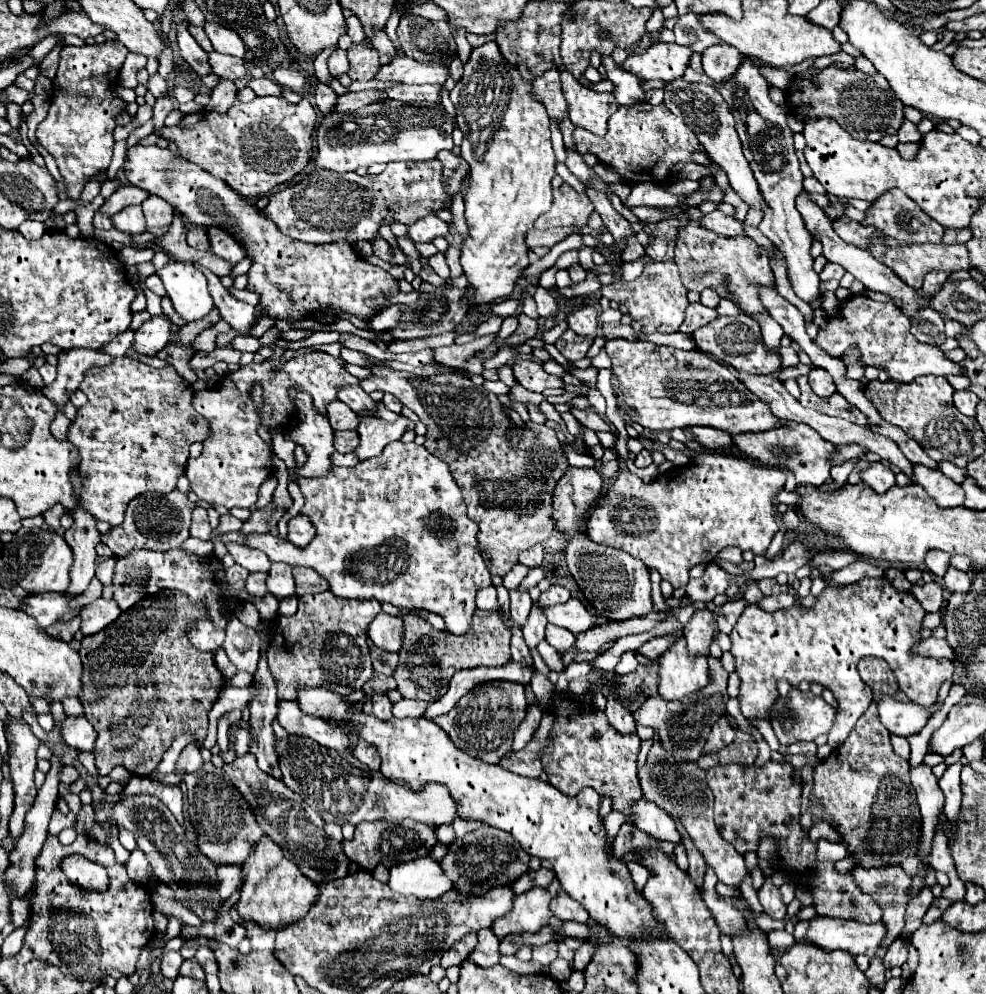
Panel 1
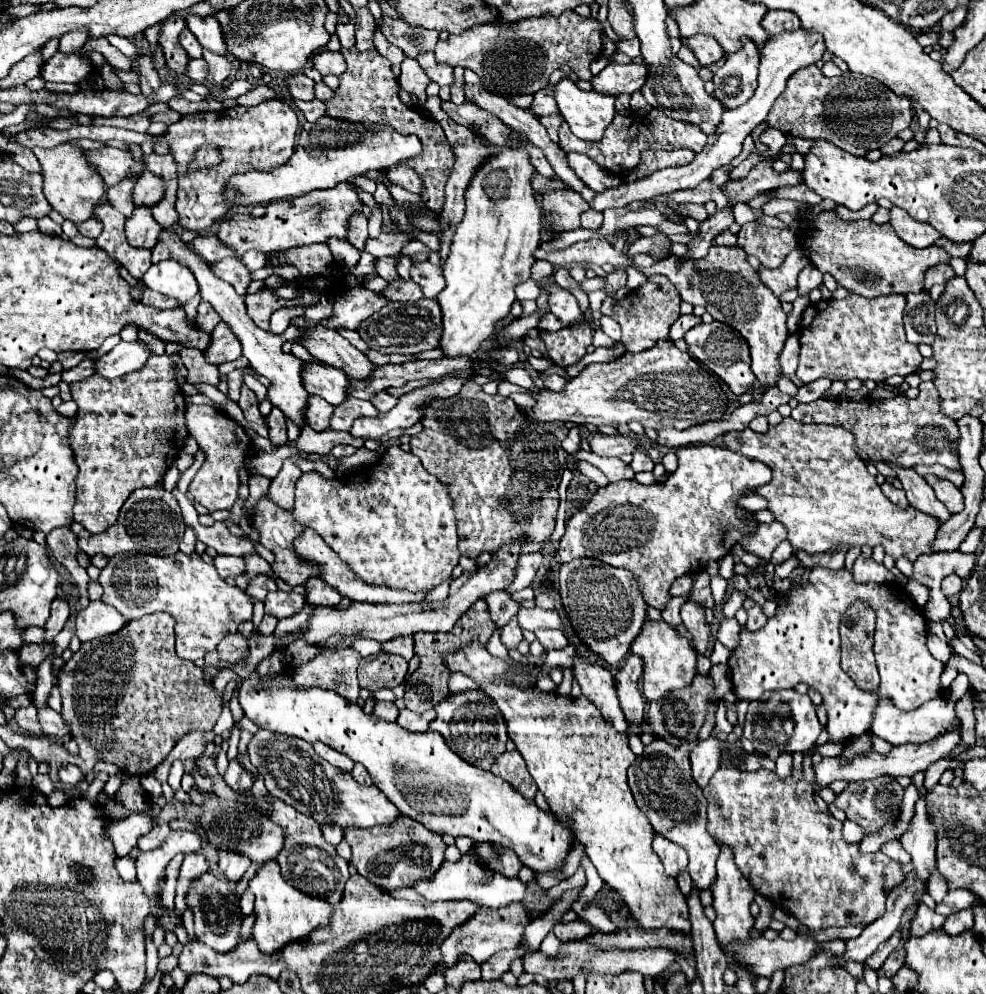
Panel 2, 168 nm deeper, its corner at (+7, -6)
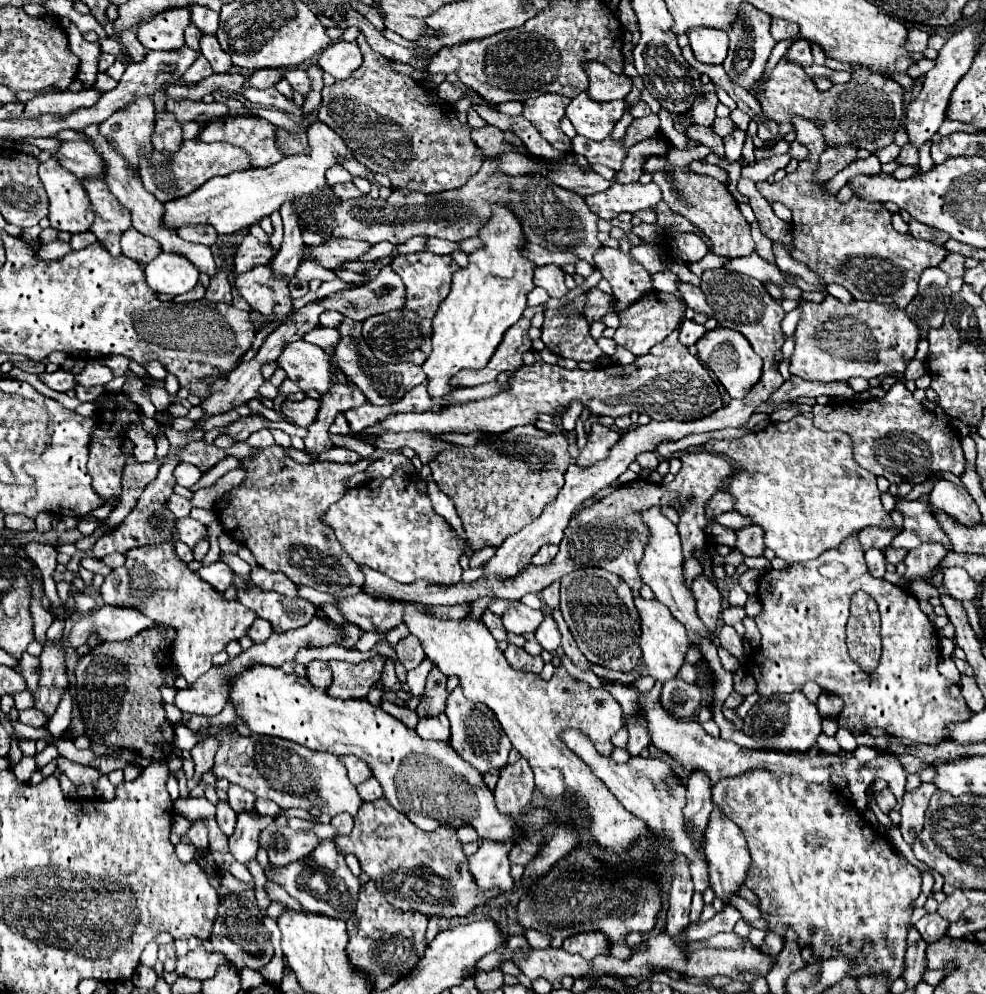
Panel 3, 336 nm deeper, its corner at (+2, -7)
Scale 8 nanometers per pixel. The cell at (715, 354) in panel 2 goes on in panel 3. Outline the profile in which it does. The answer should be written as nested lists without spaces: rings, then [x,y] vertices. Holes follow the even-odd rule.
[[[712,329],[706,331],[706,335],[702,335],[696,343],[698,347],[698,359],[708,365],[710,371],[714,371],[714,375],[720,379],[720,383],[726,387],[726,391],[730,393],[730,397],[740,399],[744,397],[752,385],[756,383],[756,379],[760,379],[760,367],[762,367],[762,359],[752,351],[748,339],[732,329]]]

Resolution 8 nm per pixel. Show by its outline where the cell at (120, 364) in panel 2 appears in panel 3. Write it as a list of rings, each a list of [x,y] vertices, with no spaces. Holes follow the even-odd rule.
[[[88,361],[86,367],[82,369],[82,373],[76,375],[76,381],[80,385],[106,385],[114,379],[114,371],[106,365],[102,365],[100,361]]]

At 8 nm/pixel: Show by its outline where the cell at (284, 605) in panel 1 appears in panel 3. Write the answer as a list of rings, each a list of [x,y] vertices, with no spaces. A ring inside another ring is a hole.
[[[256,619],[256,623],[250,627],[248,635],[254,639],[254,643],[262,643],[262,641],[266,641],[272,635],[272,627],[264,619]]]

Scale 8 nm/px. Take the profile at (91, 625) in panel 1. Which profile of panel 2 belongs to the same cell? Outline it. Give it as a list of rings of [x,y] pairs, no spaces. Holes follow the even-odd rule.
[[[97,600],[97,602],[89,602],[87,608],[77,612],[75,634],[81,642],[87,642],[101,636],[117,634],[125,624],[127,620],[113,606],[107,606],[105,602]]]

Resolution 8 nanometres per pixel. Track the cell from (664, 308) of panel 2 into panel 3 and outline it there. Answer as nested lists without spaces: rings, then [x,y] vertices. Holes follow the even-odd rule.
[[[648,293],[642,299],[638,299],[636,303],[632,303],[626,311],[620,311],[620,327],[616,329],[614,341],[622,347],[626,347],[628,351],[632,351],[634,355],[646,355],[656,343],[660,343],[666,335],[670,335],[678,323],[680,317],[686,311],[686,303],[682,299],[678,299],[672,293]]]

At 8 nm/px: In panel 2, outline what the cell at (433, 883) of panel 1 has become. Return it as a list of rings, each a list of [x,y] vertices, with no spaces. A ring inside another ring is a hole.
[[[469,850],[457,862],[443,862],[439,872],[431,880],[417,882],[413,886],[413,890],[431,902],[437,902],[437,900],[469,900],[469,902],[475,902],[479,906],[499,908],[499,906],[507,906],[511,902],[521,902],[525,892],[527,892],[527,886],[519,878],[505,878],[503,874],[489,870],[475,856],[475,852]]]

